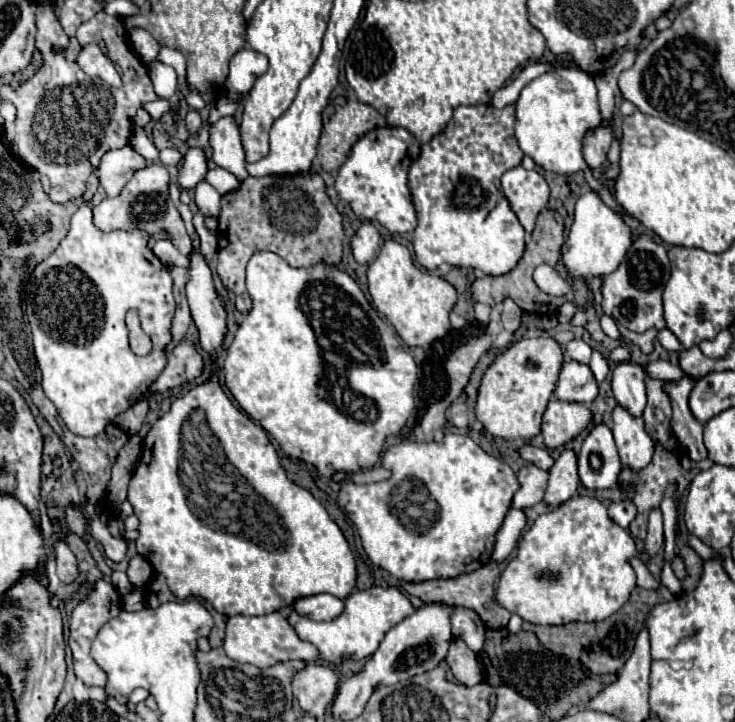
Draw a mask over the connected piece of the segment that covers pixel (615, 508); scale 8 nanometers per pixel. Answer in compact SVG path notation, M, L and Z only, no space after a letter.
M619 500L619 502L609 504L607 514L609 514L609 518L611 518L615 524L619 524L619 526L629 526L631 520L635 518L637 510L635 510L635 504L633 504L631 500Z

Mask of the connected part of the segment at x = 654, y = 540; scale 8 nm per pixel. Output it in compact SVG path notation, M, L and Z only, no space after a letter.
M653 510L649 516L649 528L647 528L647 538L645 538L645 552L649 556L655 556L663 548L663 516L661 510Z

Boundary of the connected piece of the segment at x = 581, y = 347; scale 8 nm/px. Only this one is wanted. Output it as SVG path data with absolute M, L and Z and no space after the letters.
M575 338L571 342L567 342L565 346L565 356L579 362L579 364L589 364L589 358L591 358L591 346L585 344L583 340Z

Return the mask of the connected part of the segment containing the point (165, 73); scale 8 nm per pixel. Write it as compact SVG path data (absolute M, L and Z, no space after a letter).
M153 62L147 66L149 68L149 76L153 80L155 92L159 98L171 98L179 88L177 88L177 74L175 70L171 70L171 66L161 64L161 62Z

